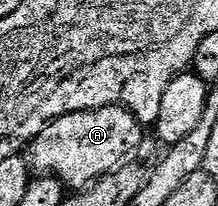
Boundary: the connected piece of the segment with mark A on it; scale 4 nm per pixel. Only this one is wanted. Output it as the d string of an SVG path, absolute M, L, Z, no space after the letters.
M120 105L76 111L51 120L29 144L27 158L38 176L58 179L69 189L84 189L110 175L132 156L141 144L141 131L143 124Z

